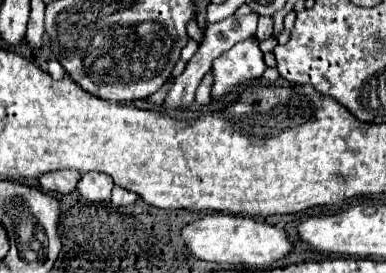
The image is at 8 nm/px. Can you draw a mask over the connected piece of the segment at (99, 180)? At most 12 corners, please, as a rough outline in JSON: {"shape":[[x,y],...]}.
{"shape":[[103,172],[81,176],[77,190],[83,198],[111,198],[113,178]]}

